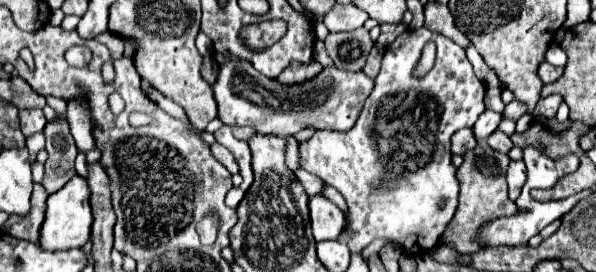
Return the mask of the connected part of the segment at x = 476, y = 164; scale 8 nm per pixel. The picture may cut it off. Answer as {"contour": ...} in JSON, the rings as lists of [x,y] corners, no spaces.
{"contour":[[[477,146],[469,152],[465,152],[463,156],[463,164],[457,172],[459,182],[461,182],[461,194],[459,194],[459,208],[453,216],[453,220],[449,222],[445,234],[441,236],[443,244],[449,248],[455,248],[457,252],[477,252],[481,250],[479,244],[479,230],[483,228],[483,224],[487,224],[489,220],[495,218],[503,218],[503,216],[513,216],[517,212],[515,202],[509,200],[507,196],[507,166],[509,166],[509,156],[501,154],[497,150],[491,150],[489,146]]]}

